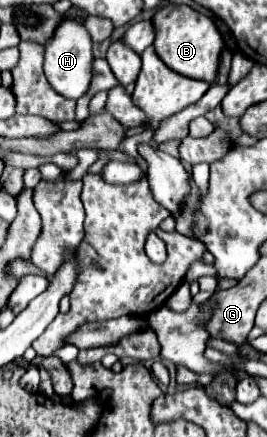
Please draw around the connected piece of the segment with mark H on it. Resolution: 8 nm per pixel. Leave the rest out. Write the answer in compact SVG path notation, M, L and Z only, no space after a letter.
M62 19L54 35L44 45L44 73L50 85L64 97L80 99L90 85L90 63L92 63L92 39L86 27L76 19Z

